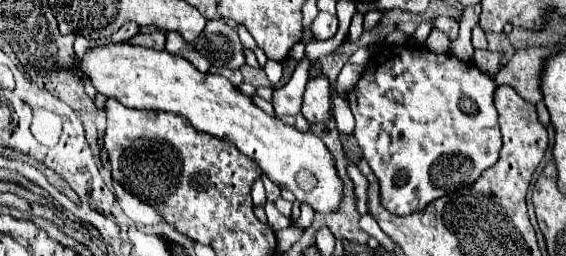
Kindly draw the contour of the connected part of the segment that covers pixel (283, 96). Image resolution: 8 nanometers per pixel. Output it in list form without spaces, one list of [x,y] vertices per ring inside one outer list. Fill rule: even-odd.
[[[305,58],[297,64],[291,80],[281,86],[279,90],[273,92],[273,106],[275,106],[275,112],[277,116],[283,116],[283,114],[299,114],[301,112],[301,104],[303,104],[303,92],[305,92],[305,86],[309,82],[309,76],[307,76],[307,68],[309,64],[305,62]]]

